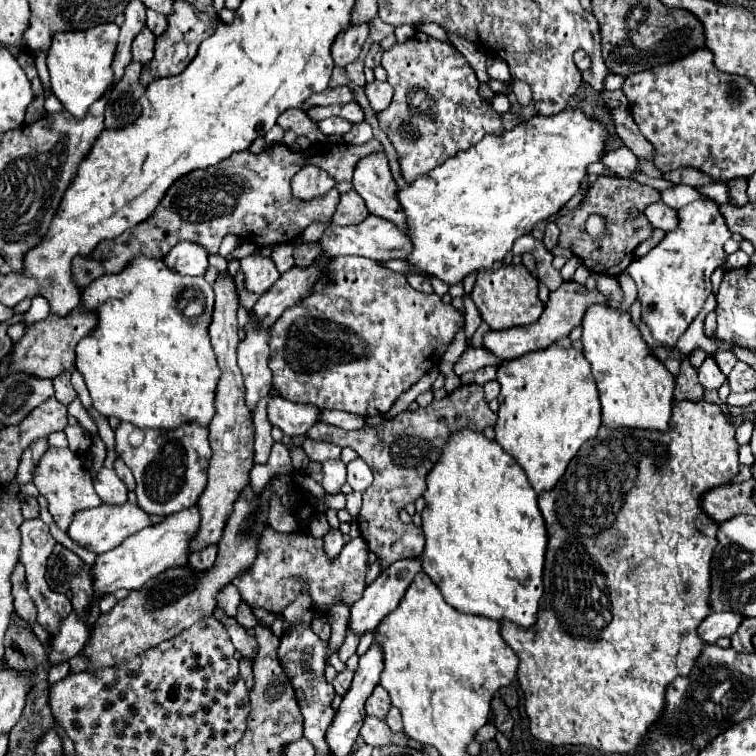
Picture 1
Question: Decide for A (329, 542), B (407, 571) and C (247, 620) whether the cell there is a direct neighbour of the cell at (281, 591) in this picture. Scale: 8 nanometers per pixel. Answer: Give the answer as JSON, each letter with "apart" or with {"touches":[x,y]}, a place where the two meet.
{"A":{"touches":[325,554]},"B":{"touches":[360,597]},"C":{"touches":[247,604]}}

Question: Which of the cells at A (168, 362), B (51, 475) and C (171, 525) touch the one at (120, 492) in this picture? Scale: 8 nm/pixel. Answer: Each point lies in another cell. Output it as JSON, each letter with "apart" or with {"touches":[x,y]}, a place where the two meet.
{"A":"apart","B":{"touches":[95,490]},"C":"apart"}

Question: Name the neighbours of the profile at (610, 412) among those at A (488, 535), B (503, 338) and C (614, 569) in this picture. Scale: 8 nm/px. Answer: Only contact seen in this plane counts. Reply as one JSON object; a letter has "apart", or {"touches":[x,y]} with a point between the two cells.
{"A":"apart","B":{"touches":[588,307]},"C":{"touches":[644,428]}}

